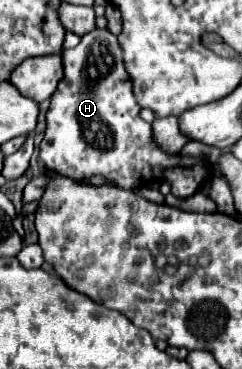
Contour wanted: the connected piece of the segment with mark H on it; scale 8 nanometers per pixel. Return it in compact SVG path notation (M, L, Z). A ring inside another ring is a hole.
M96 28L82 36L82 42L62 52L64 78L60 80L56 92L50 98L50 108L46 112L46 134L40 144L40 164L48 170L56 170L72 180L86 182L94 176L102 176L112 186L120 186L122 190L136 190L156 180L166 180L172 186L172 194L176 198L190 198L212 178L212 164L208 160L200 160L194 156L174 154L160 148L154 140L152 124L140 118L140 106L136 104L132 92L132 78L124 68L124 52L120 52L118 36L114 36L108 28Z

